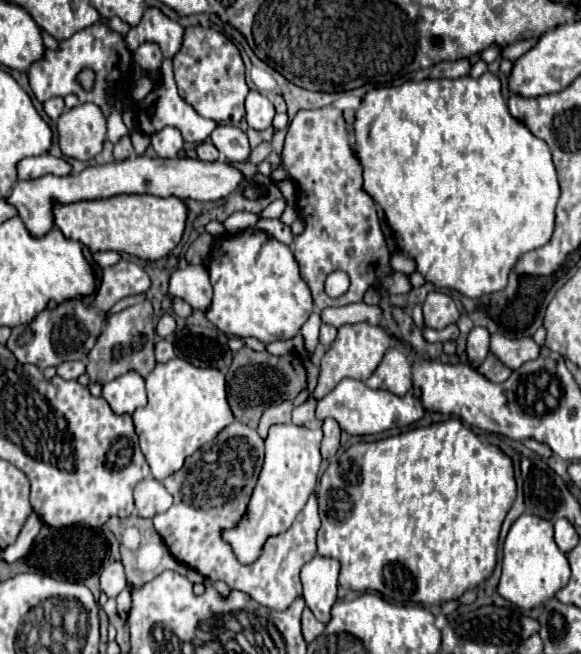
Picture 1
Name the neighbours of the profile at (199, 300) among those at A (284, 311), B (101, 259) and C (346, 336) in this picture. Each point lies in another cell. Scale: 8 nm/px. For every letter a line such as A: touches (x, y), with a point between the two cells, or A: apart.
A: touches (211, 287)
B: apart
C: apart

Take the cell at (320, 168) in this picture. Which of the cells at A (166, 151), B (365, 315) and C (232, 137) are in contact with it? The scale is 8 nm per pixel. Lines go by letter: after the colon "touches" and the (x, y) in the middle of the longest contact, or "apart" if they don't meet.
A: apart
B: touches (340, 305)
C: apart

